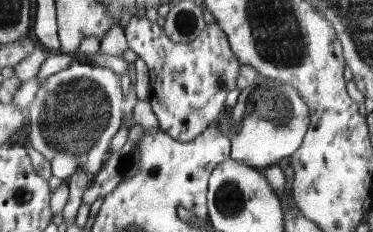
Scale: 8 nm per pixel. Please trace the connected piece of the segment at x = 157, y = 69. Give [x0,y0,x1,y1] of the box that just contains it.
[124,16,243,143]

